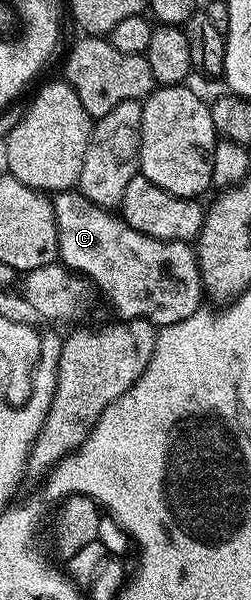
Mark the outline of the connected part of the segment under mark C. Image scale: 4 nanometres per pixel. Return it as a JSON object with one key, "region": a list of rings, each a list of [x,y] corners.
{"region":[[[79,191],[54,193],[51,202],[60,264],[88,279],[91,285],[93,280],[94,287],[109,300],[109,305],[118,313],[118,318],[140,319],[151,322],[154,327],[164,327],[179,323],[202,308],[201,266],[197,264],[192,244],[184,241],[160,241],[151,235],[143,235],[143,231],[135,231],[135,227],[128,225],[116,212],[91,203]]]}

